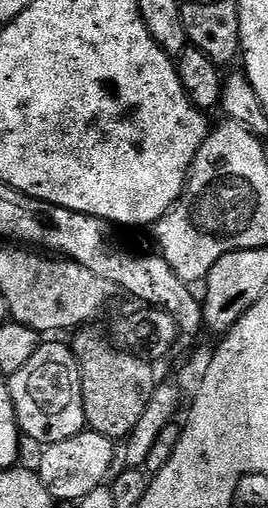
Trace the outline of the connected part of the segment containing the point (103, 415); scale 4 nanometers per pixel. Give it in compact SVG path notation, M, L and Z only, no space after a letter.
M93 327L78 332L74 337L77 338L71 341L71 348L81 368L86 426L104 437L128 438L135 423L143 419L143 411L147 411L147 403L155 388L154 366L145 358L111 343L109 337L100 337Z

